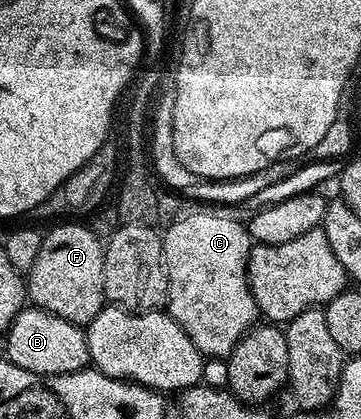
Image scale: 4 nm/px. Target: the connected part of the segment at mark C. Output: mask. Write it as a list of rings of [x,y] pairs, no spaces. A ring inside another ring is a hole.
[[[190,212],[187,216],[182,216],[167,232],[162,236],[162,257],[166,263],[166,277],[168,278],[168,294],[166,302],[170,316],[180,326],[180,330],[184,330],[184,334],[188,334],[188,338],[192,338],[192,342],[196,346],[196,350],[200,350],[203,357],[206,358],[226,358],[229,357],[230,351],[237,346],[243,336],[259,323],[260,313],[254,295],[250,289],[250,283],[246,277],[246,260],[250,256],[252,244],[248,239],[248,228],[245,223],[242,224],[234,216],[225,216],[222,212]]]

